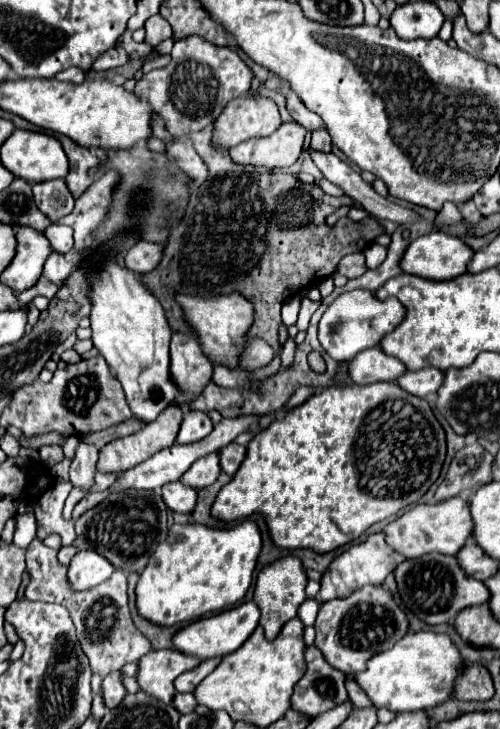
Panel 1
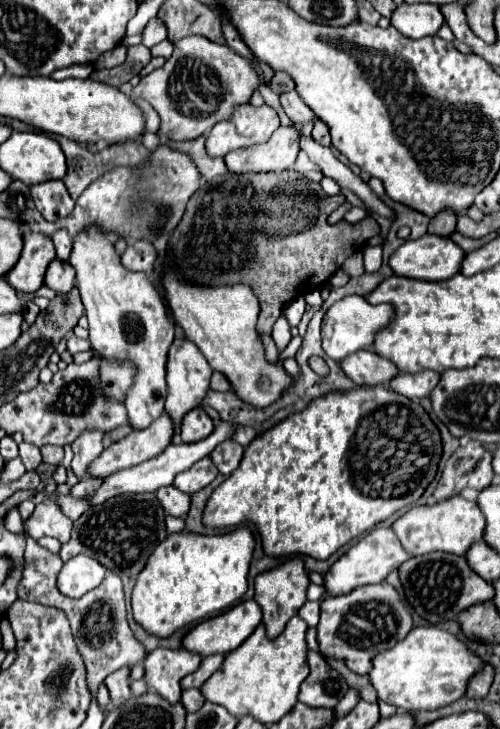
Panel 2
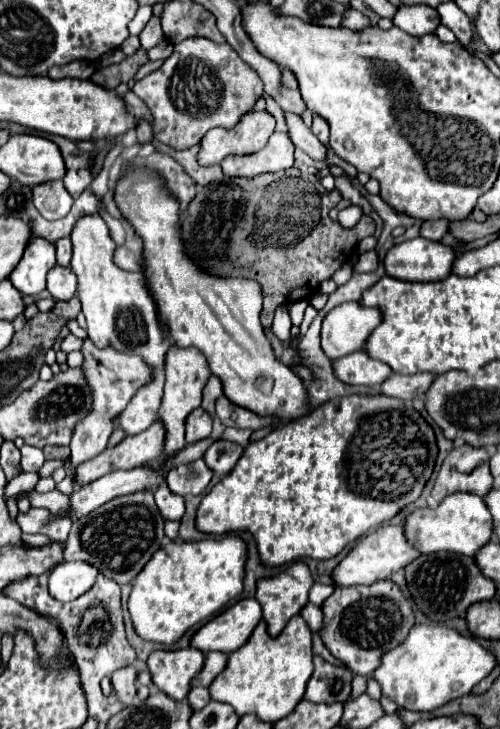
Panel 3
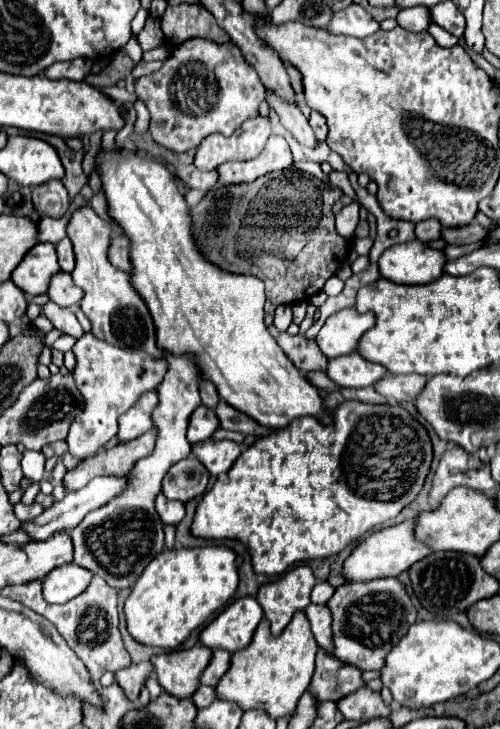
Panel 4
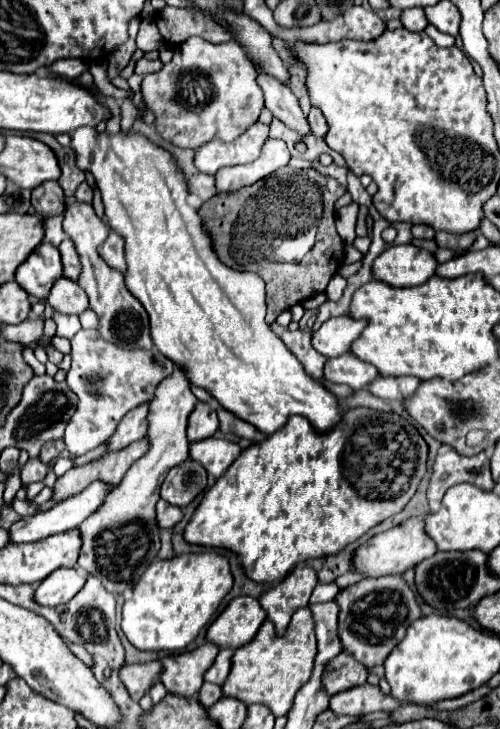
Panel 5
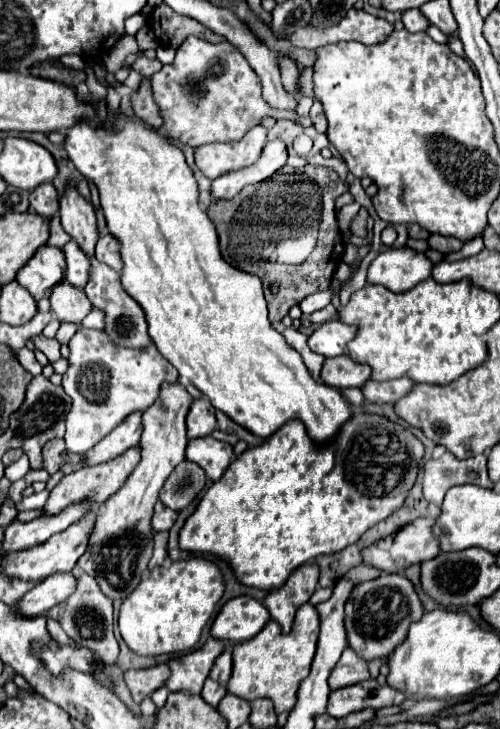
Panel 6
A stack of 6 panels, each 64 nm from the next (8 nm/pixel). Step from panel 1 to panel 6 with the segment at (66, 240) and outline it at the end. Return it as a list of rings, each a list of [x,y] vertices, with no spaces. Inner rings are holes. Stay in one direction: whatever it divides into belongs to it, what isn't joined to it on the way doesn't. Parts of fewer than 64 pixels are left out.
[[[70,240],[62,250],[64,250],[66,262],[68,262],[66,280],[76,288],[84,288],[90,280],[90,266],[92,266],[90,256],[74,240]]]

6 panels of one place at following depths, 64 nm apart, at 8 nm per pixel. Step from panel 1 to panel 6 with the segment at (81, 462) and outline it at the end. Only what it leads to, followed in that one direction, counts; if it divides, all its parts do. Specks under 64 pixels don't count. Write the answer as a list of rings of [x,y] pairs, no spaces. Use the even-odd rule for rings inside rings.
[[[78,330],[68,346],[68,370],[62,376],[62,388],[72,398],[64,436],[70,452],[86,454],[126,416],[148,410],[156,402],[164,382],[174,384],[178,380],[176,368],[168,364],[154,344],[140,350],[124,348],[114,344],[104,330]]]

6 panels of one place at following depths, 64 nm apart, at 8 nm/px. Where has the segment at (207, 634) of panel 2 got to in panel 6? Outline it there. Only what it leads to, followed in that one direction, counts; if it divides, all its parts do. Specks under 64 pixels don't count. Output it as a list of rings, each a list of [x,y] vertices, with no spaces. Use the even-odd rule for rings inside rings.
[[[238,596],[222,606],[218,616],[214,618],[210,632],[220,640],[238,644],[256,636],[268,620],[270,612],[262,602],[252,596]]]

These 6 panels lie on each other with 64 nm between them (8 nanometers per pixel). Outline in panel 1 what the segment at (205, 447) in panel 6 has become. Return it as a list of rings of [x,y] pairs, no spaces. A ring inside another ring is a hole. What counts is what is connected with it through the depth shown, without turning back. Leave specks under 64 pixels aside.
[[[232,442],[232,444],[226,444],[224,448],[218,450],[218,456],[220,456],[220,468],[222,472],[226,472],[228,476],[234,476],[238,466],[242,464],[244,456],[246,456],[246,448]]]

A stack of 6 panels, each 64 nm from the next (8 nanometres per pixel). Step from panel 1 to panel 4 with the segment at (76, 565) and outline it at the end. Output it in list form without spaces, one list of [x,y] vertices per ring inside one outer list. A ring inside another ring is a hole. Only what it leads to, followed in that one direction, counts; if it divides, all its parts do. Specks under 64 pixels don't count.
[[[76,564],[54,568],[42,582],[42,596],[48,604],[64,604],[76,598],[92,580],[92,572]]]

